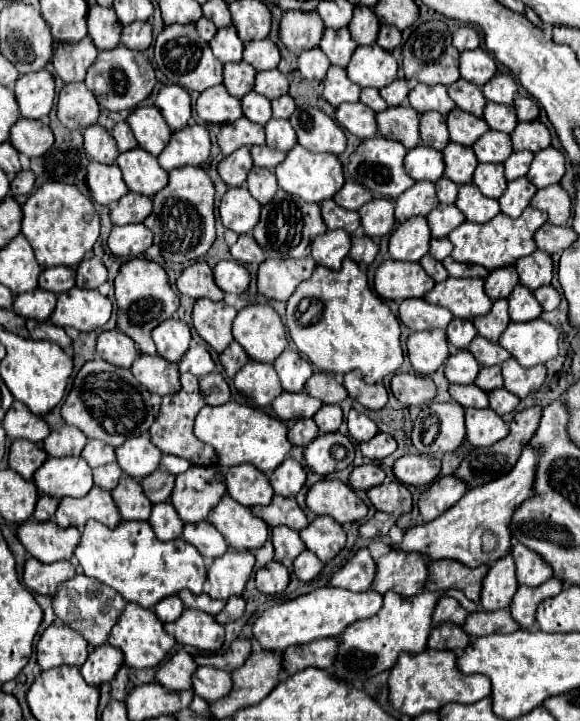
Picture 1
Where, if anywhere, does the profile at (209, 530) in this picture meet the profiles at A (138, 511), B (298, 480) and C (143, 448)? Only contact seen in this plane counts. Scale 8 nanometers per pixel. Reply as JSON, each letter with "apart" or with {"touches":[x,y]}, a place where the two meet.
{"A":"apart","B":"apart","C":"apart"}

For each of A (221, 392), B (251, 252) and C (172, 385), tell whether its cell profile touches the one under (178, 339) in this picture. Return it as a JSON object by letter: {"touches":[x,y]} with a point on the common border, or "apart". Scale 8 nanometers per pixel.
{"A":"apart","B":"apart","C":{"touches":[166,360]}}

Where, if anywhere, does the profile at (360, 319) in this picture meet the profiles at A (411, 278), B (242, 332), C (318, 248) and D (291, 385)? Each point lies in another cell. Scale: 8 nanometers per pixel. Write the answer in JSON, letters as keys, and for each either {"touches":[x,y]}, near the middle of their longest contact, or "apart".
{"A":{"touches":[379,296]},"B":{"touches":[286,330]},"C":{"touches":[333,269]},"D":{"touches":[304,356]}}

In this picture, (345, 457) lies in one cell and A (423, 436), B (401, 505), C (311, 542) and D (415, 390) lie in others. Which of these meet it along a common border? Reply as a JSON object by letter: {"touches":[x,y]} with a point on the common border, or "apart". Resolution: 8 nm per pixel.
{"A":"apart","B":"apart","C":"apart","D":"apart"}

